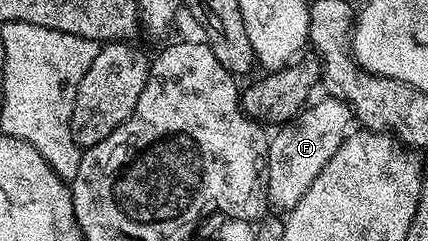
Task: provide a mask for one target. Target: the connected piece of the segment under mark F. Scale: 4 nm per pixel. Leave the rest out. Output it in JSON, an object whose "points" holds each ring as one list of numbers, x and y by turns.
{"points":[[322,97,319,103,311,102,297,119,279,126,275,130,278,131,275,135,273,132,272,138,269,140,270,148,266,154,266,197,273,210,275,207,276,210,282,211,278,213,288,213,297,205,300,197,304,197,304,193,308,193,312,181,316,181,316,177,320,177,324,165,328,165,328,161,332,161,336,149,340,149,340,145,345,141,351,130,350,123,352,124,352,112,345,101]]}

